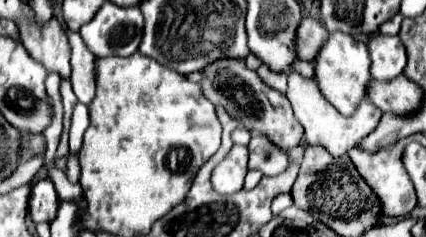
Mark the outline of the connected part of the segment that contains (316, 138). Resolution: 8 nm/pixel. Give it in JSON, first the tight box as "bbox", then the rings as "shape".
{"bbox":[287,72,381,156],"shape":[[[289,72],[289,90],[287,90],[287,98],[293,106],[293,112],[295,112],[295,118],[301,122],[301,126],[305,128],[305,140],[311,144],[311,146],[323,146],[327,148],[333,156],[343,156],[345,152],[349,152],[357,142],[361,142],[367,134],[371,134],[379,120],[381,120],[381,114],[379,108],[369,102],[369,100],[363,100],[359,104],[359,110],[353,114],[353,116],[343,116],[339,114],[321,94],[319,86],[313,82],[313,80],[307,80],[303,78],[301,74],[297,72]]]}

